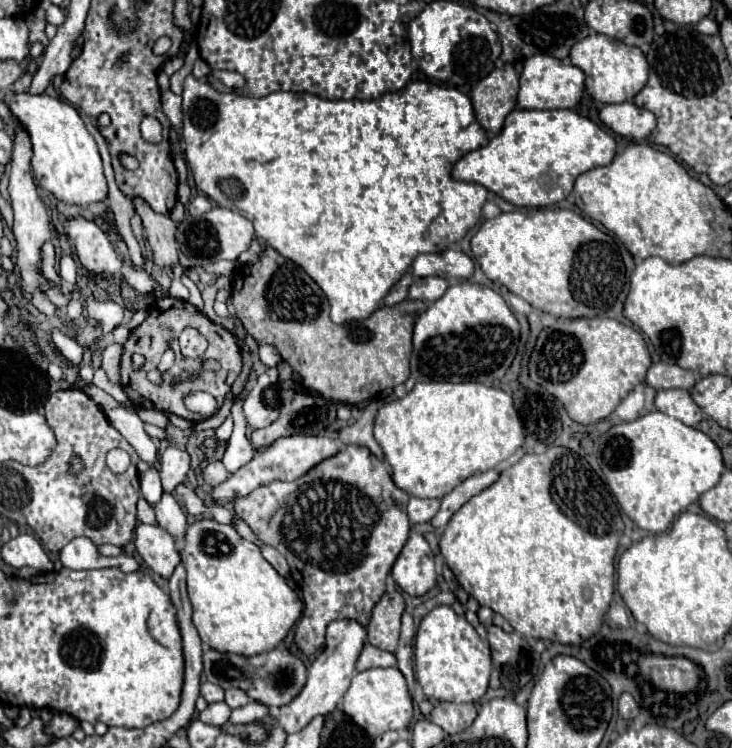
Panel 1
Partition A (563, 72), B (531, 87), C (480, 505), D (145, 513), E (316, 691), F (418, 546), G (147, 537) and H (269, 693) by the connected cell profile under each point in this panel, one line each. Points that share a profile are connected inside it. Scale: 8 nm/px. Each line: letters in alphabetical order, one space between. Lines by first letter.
A B
C
D
E
F
G
H

